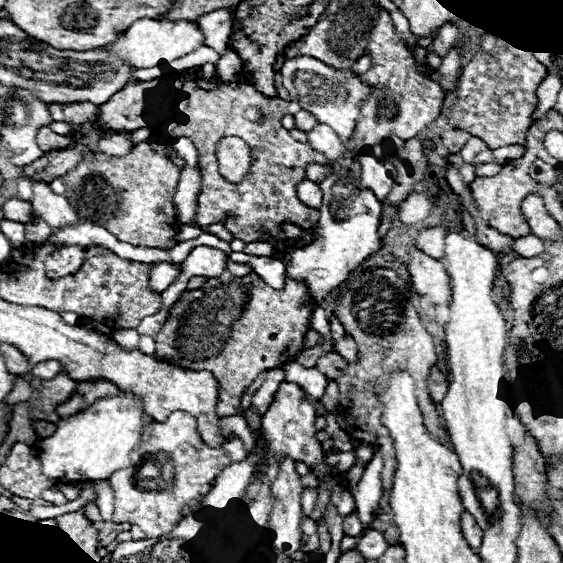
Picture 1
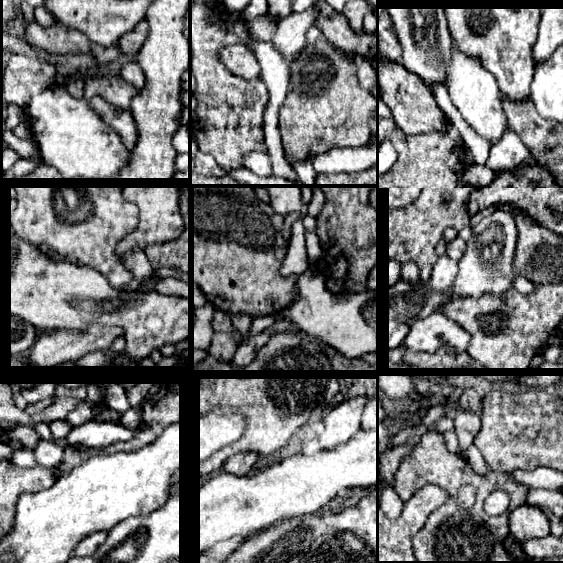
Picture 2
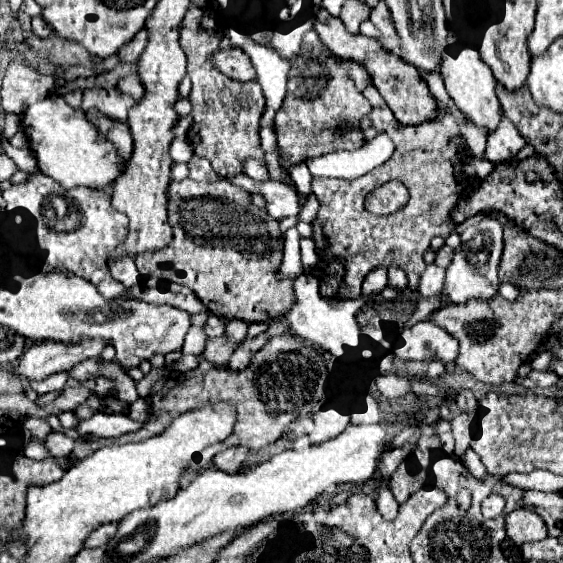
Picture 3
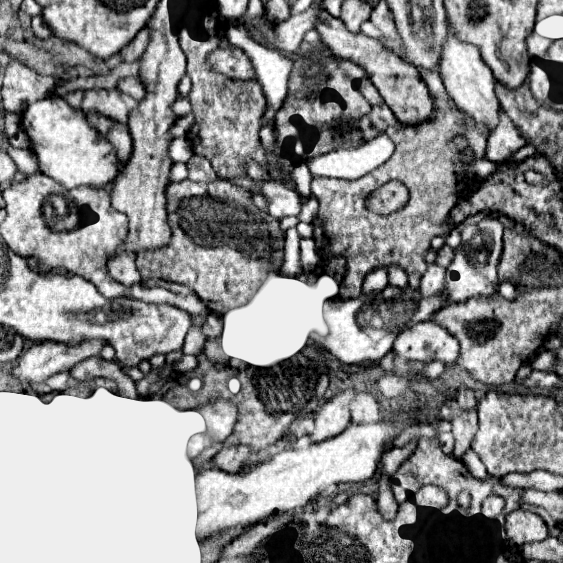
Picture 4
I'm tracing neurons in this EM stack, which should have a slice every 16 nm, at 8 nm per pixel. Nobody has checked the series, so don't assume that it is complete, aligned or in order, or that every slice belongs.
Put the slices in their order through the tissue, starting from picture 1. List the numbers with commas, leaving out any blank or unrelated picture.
1, 2, 3, 4

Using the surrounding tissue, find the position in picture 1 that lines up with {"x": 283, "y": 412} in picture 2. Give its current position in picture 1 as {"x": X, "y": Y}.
{"x": 401, "y": 328}

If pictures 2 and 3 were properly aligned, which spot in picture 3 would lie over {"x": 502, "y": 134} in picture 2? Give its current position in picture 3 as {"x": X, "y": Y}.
{"x": 498, "y": 126}

